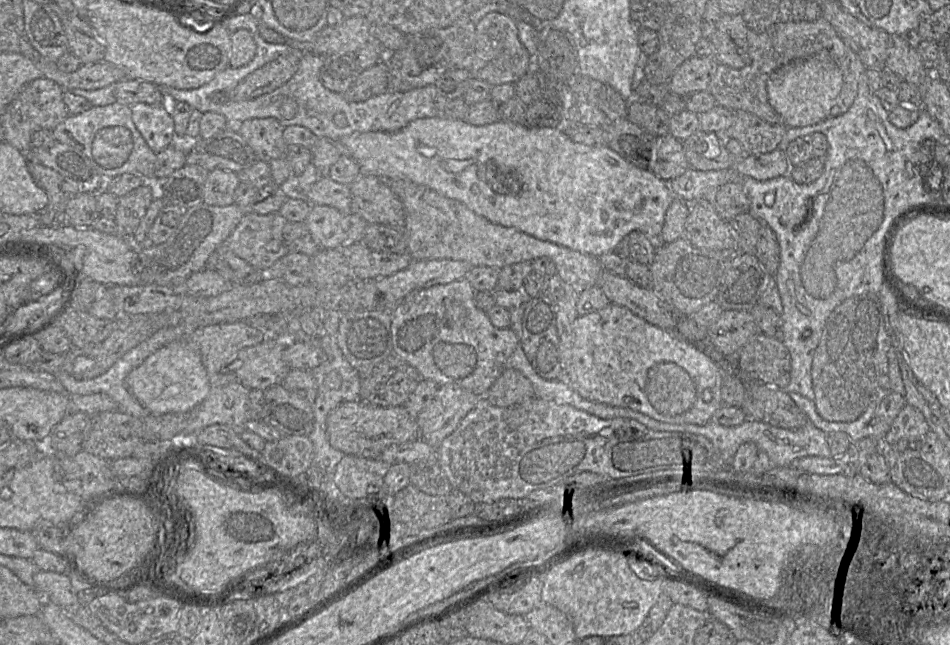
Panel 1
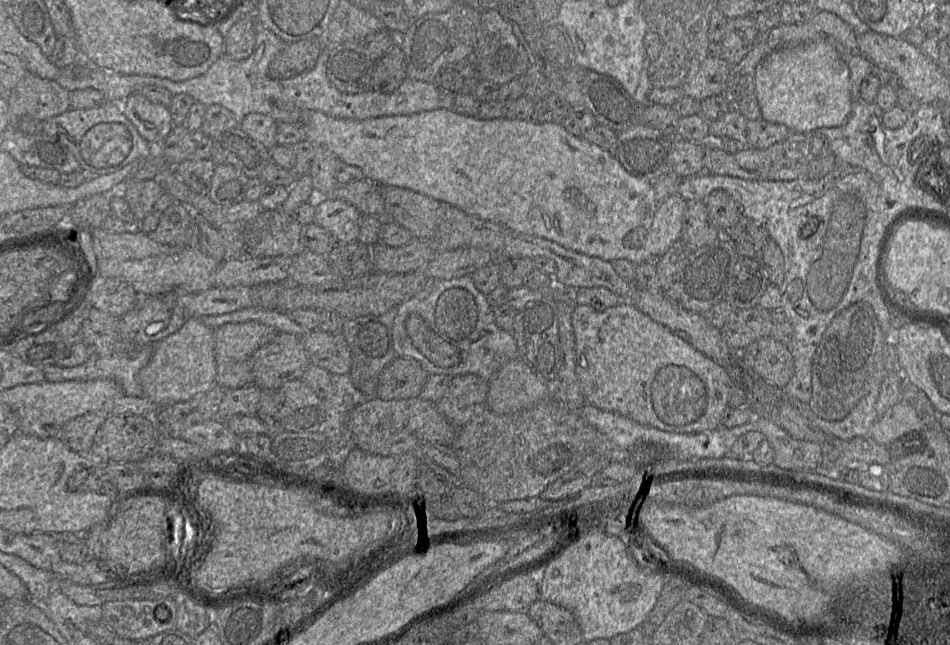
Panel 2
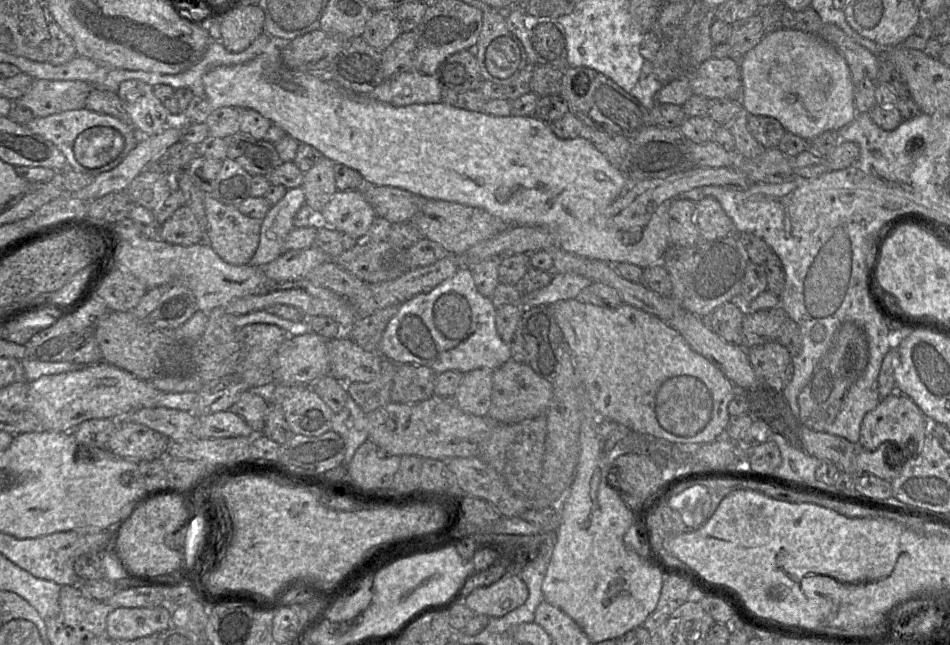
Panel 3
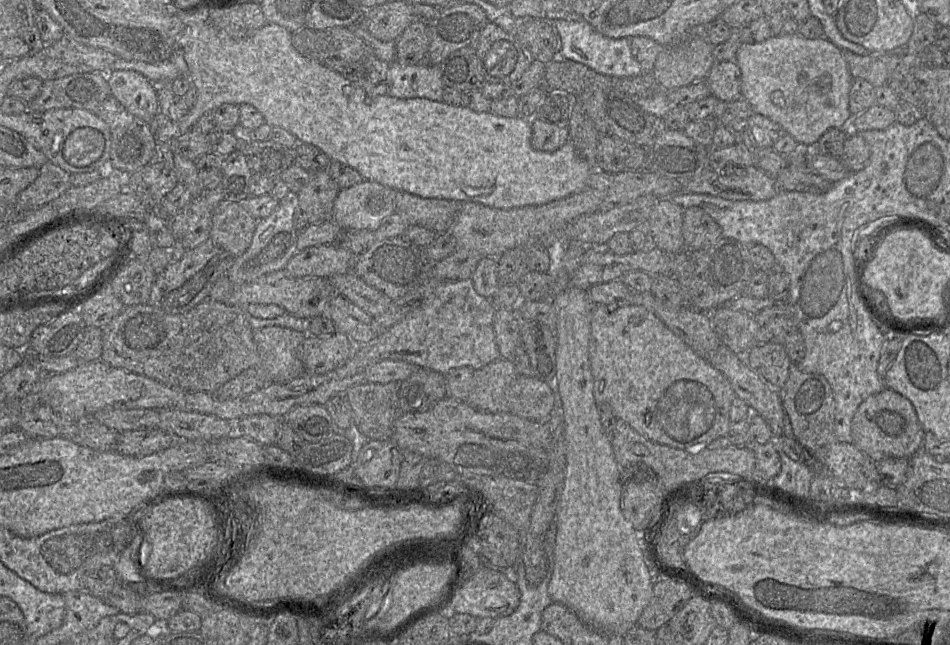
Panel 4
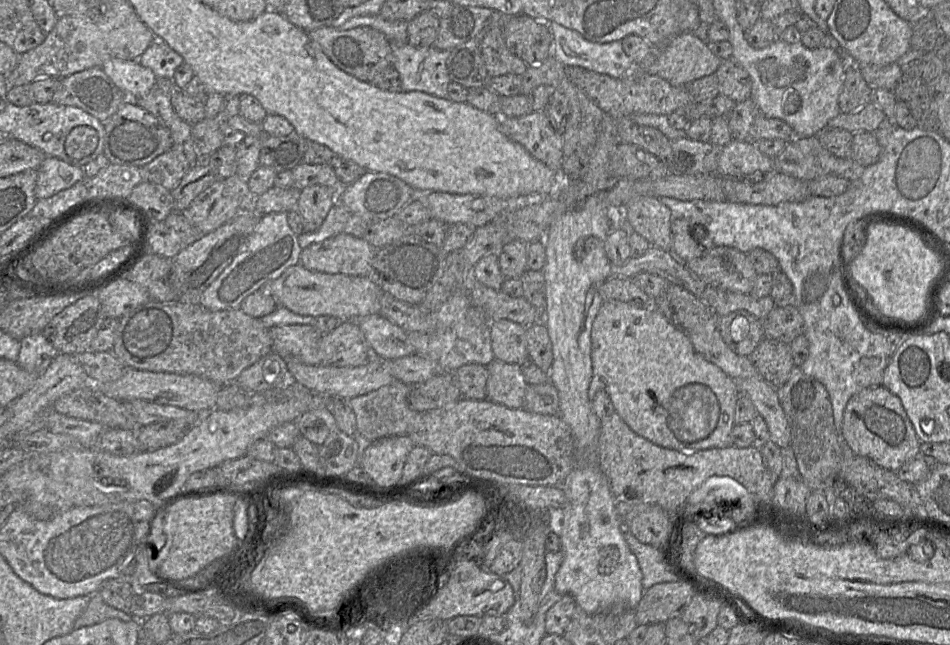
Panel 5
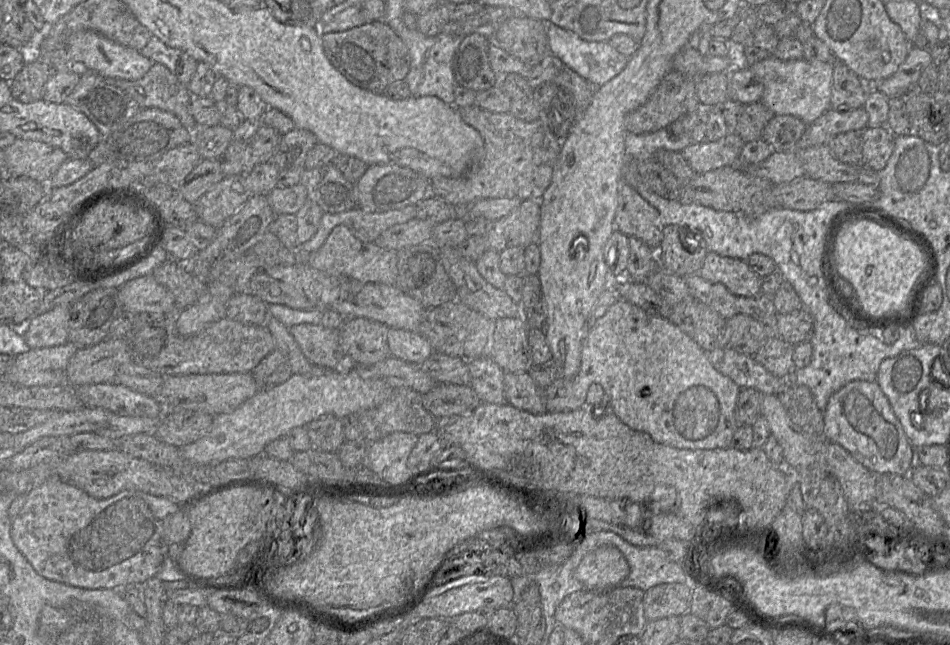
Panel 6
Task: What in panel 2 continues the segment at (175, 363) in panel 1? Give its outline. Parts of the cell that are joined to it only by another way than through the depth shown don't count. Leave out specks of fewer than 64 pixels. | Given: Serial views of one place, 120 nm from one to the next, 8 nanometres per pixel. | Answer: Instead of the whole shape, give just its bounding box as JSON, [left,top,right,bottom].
[138,317,217,406]

